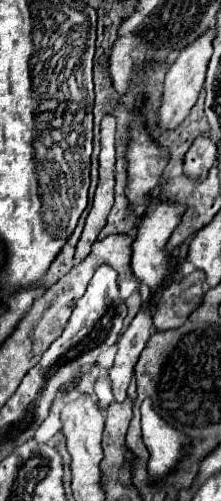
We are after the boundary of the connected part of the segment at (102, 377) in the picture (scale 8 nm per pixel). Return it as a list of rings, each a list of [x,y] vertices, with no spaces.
[[[99,367],[99,375],[95,381],[95,395],[99,397],[101,407],[105,409],[107,403],[113,401],[113,393],[111,393],[111,377],[109,377],[109,367]]]

